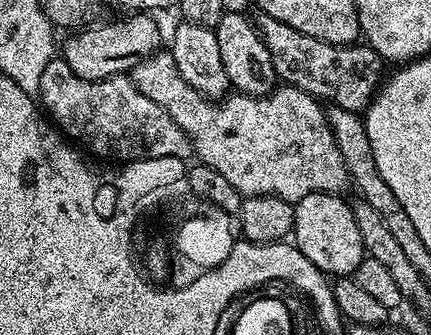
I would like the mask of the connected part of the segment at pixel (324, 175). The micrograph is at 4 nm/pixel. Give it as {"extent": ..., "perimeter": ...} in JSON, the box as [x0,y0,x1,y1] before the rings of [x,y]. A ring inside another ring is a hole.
{"extent":[131,50,350,202],"perimeter":[[[158,50],[138,62],[131,79],[140,92],[155,102],[155,106],[163,106],[163,110],[175,118],[179,130],[183,130],[183,134],[187,134],[193,143],[193,156],[201,159],[208,171],[219,173],[242,197],[278,196],[296,202],[307,198],[307,194],[312,192],[341,194],[345,187],[350,187],[343,154],[339,154],[326,109],[316,96],[298,88],[278,86],[265,96],[230,94],[220,102],[211,100],[199,94],[199,90],[195,90],[195,86],[191,86],[187,78],[179,74],[179,66],[175,66],[175,58],[169,50]]]}

